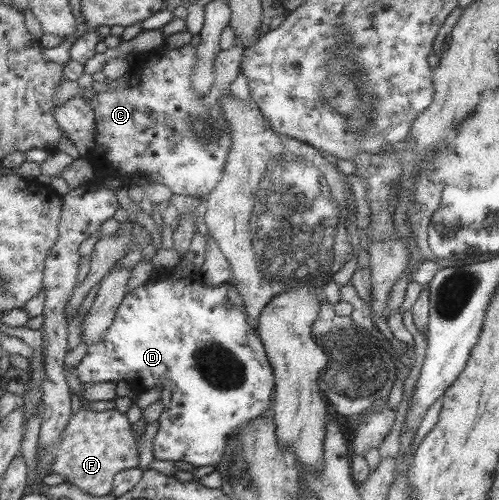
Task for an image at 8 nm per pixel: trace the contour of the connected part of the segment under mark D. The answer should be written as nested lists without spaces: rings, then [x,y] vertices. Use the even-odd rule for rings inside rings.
[[[171,271],[162,272],[161,276],[156,279],[147,280],[141,286],[129,292],[124,300],[120,303],[120,309],[116,313],[116,319],[113,320],[111,327],[105,334],[105,337],[99,342],[88,346],[88,350],[80,364],[74,367],[73,371],[75,377],[84,383],[99,383],[103,381],[118,382],[123,380],[129,383],[141,383],[143,387],[152,388],[155,385],[163,385],[163,393],[160,399],[164,405],[163,412],[159,420],[154,426],[156,434],[153,441],[153,456],[158,461],[186,461],[187,463],[199,467],[216,467],[221,463],[221,457],[225,455],[226,450],[233,441],[237,441],[241,435],[241,431],[245,429],[245,425],[259,421],[261,417],[265,417],[265,413],[272,409],[273,395],[274,395],[274,373],[266,356],[263,341],[260,340],[259,334],[255,330],[255,326],[251,326],[248,321],[247,310],[244,309],[243,297],[240,296],[239,290],[233,287],[233,283],[221,284],[221,291],[219,287],[211,286],[205,287],[201,283],[193,283],[189,285],[189,281],[182,277],[176,279],[172,277]],[[228,299],[233,308],[226,308],[224,301]]]

